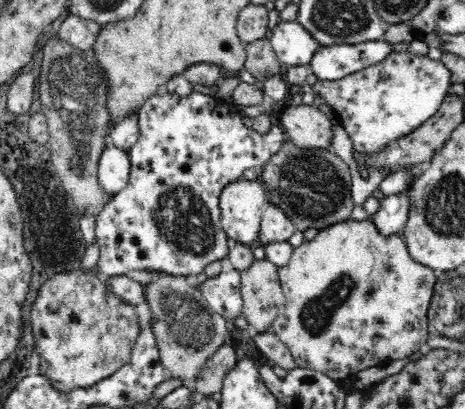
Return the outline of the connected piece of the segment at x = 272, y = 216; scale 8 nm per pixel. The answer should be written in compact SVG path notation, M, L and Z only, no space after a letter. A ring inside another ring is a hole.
M269 203L262 214L258 244L287 242L295 231L295 225L286 212Z

